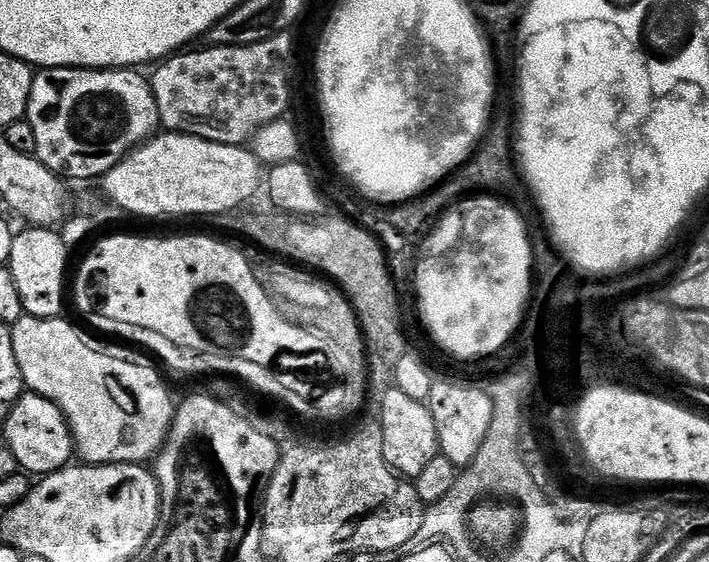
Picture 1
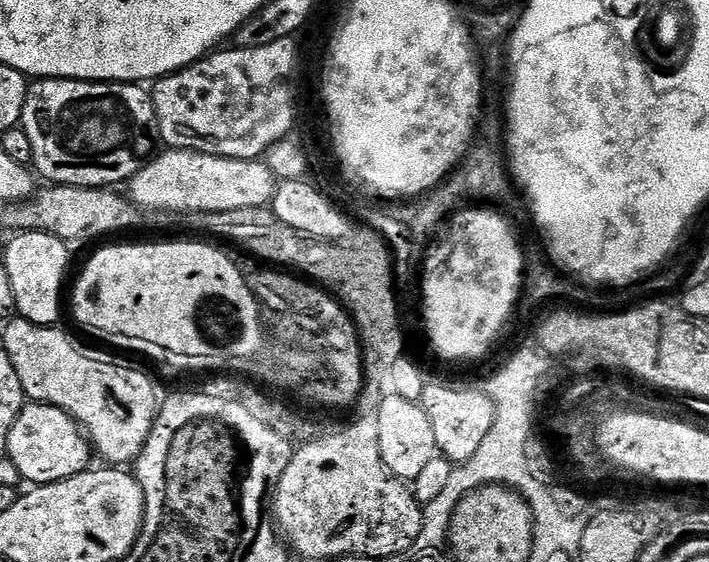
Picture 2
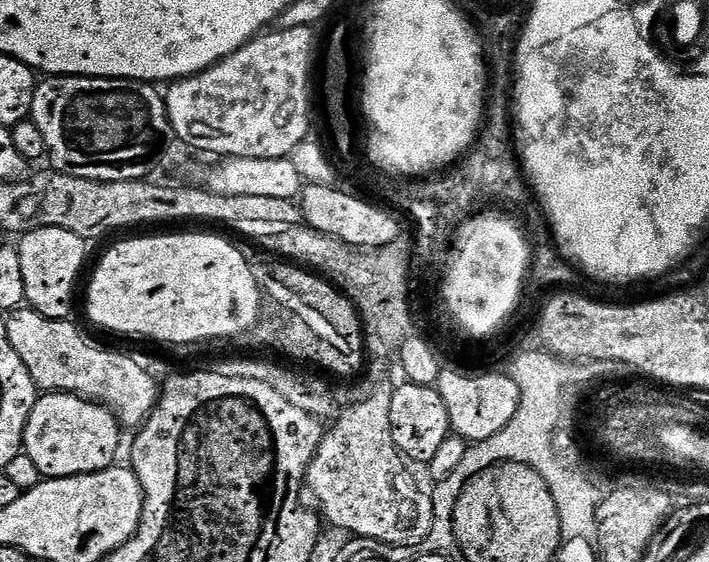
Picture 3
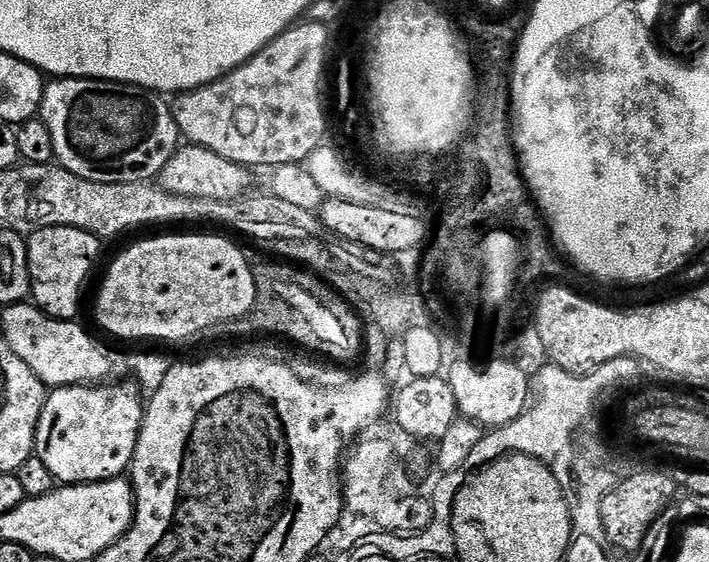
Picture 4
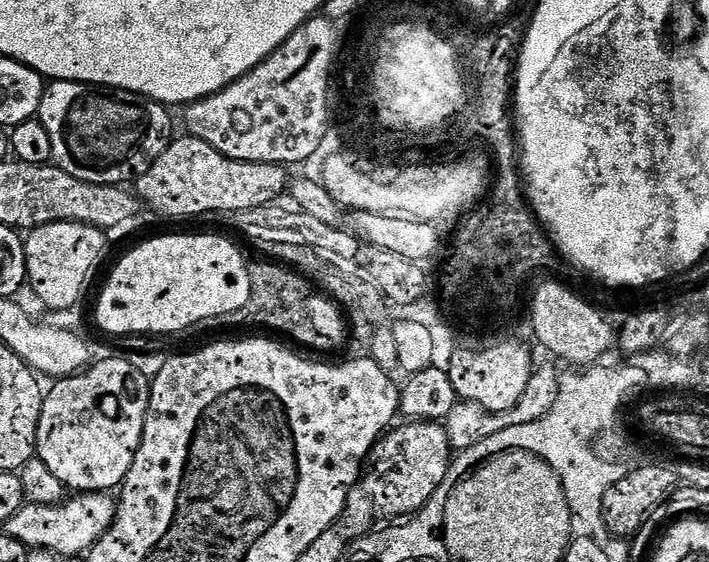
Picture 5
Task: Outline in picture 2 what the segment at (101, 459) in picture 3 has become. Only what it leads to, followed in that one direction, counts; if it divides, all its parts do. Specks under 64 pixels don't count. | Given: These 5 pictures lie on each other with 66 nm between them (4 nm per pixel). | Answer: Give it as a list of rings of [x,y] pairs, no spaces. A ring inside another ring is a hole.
[[[28,402],[10,430],[6,456],[12,459],[13,466],[29,480],[29,485],[39,486],[89,471],[94,452],[81,425],[68,413],[53,404]]]

